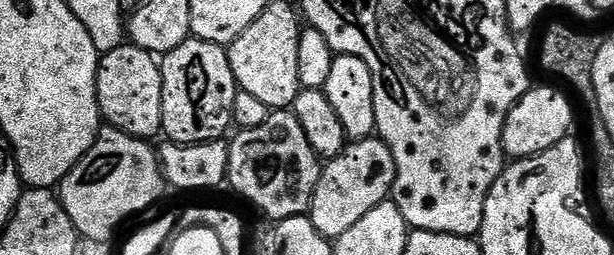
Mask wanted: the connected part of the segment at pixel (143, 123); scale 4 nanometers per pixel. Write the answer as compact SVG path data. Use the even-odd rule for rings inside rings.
M125 43L103 54L98 67L96 94L101 118L111 128L120 129L131 137L152 139L161 132L162 75L157 58L137 45Z

